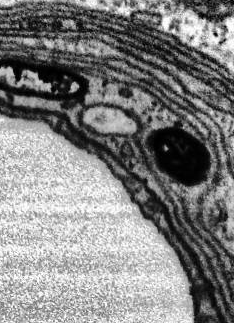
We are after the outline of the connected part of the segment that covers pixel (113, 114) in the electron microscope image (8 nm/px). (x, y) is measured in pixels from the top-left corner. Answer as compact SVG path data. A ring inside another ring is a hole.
M94 105L84 109L82 123L100 135L134 137L142 129L140 121L134 115L118 107L106 107L106 105Z

